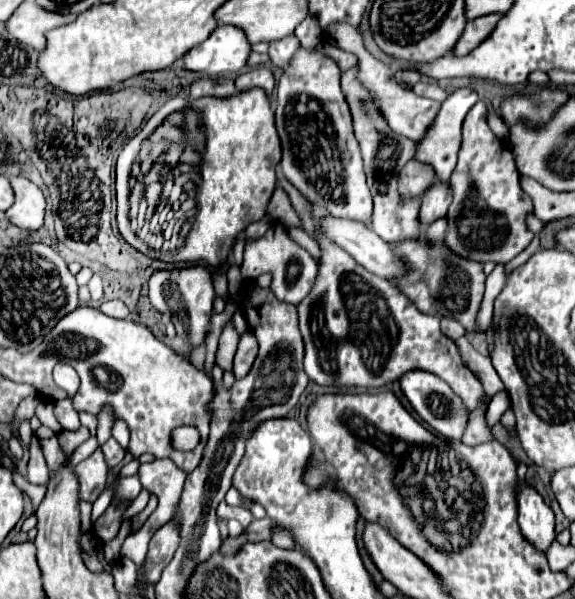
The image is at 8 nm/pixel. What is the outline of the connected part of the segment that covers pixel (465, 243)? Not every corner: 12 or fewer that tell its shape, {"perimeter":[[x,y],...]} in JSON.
{"perimeter":[[465,116],[449,180],[445,246],[507,264],[531,244],[533,214],[513,154]]}

